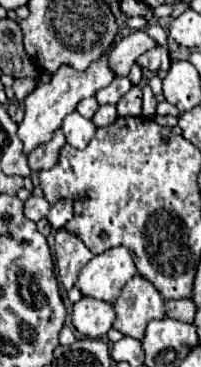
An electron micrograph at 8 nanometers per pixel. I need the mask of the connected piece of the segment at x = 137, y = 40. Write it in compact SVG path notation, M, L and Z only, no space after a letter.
M138 29L116 43L114 51L110 53L110 67L118 77L126 77L138 55L146 53L152 47L156 47L156 41L144 29Z

